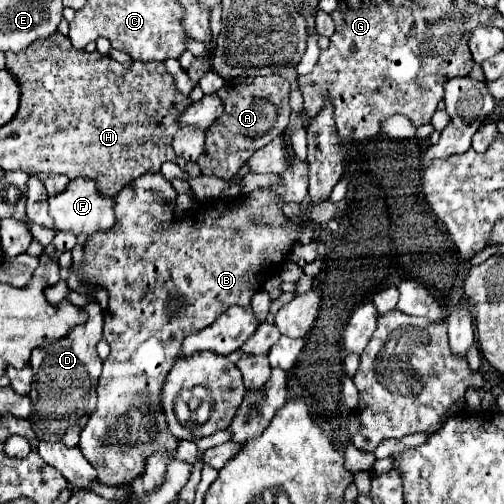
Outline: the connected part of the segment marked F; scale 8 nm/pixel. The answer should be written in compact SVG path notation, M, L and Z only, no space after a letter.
M74 178L68 182L66 190L50 196L50 216L54 218L54 224L58 230L70 230L76 236L80 234L94 234L100 230L108 230L114 224L114 198L106 198L98 188L94 180L88 178Z

